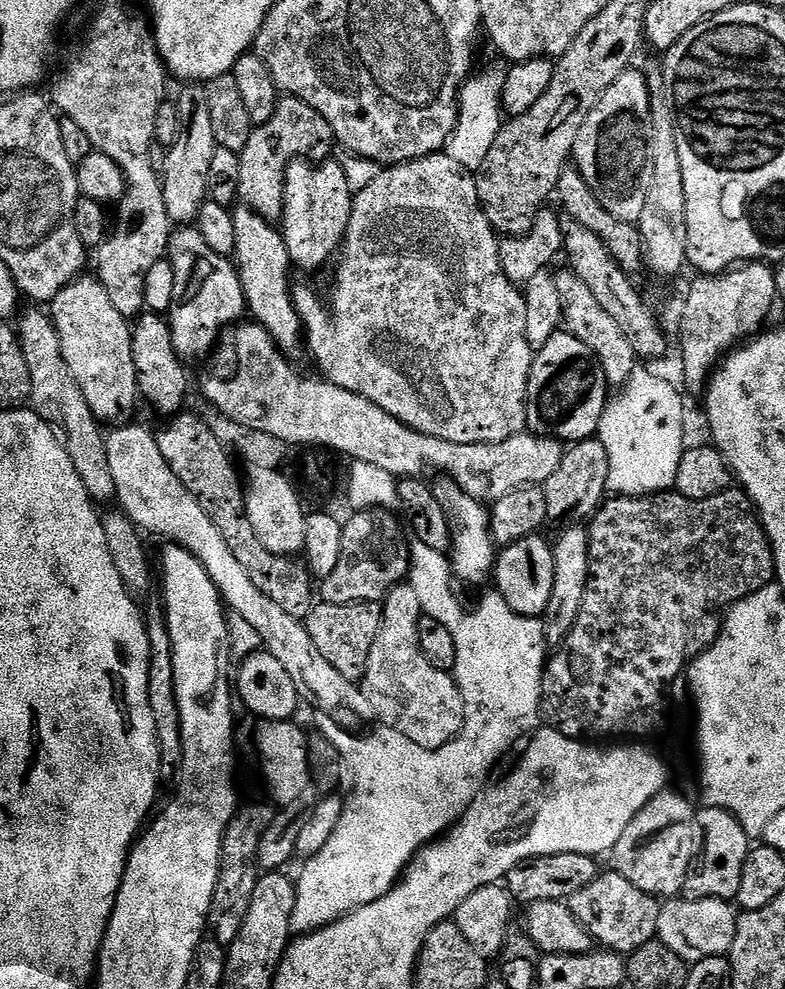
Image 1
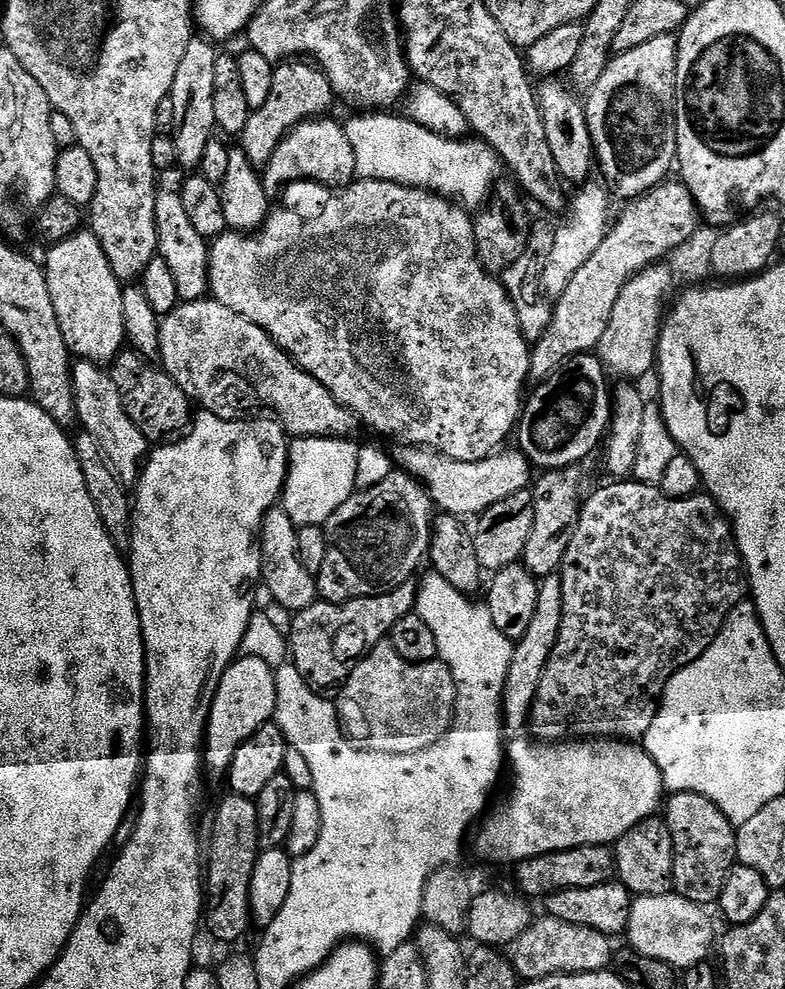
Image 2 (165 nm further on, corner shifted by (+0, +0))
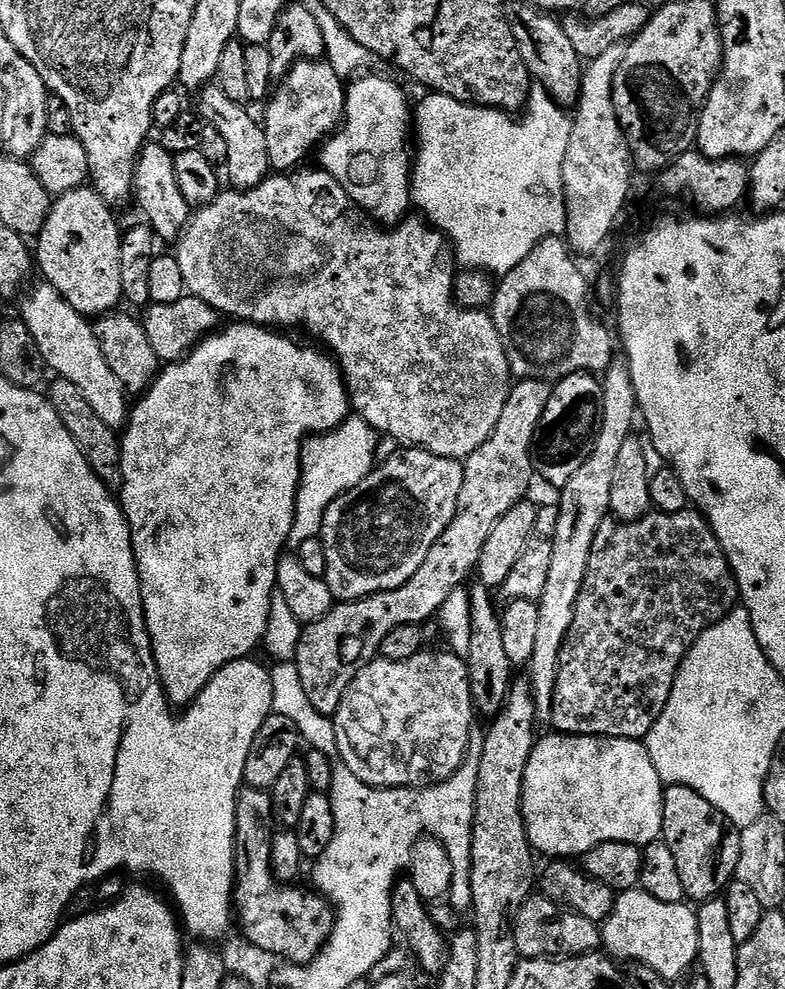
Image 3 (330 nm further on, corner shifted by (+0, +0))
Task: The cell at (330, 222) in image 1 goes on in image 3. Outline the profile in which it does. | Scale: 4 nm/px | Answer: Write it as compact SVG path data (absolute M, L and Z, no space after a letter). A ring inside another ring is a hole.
M310 58L294 65L275 88L264 120L262 116L263 141L269 165L277 173L288 174L303 165L300 163L311 154L312 148L313 152L319 149L337 131L344 114L346 86L327 62L320 58Z

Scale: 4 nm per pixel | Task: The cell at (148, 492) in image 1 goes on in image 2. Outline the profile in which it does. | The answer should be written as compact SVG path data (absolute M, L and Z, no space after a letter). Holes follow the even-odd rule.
M77 359L72 365L72 392L76 396L76 415L84 423L83 431L93 436L100 444L108 466L125 485L135 485L142 461L150 451L150 442L130 422L122 406L118 386L114 386L111 375L101 365L91 360Z

